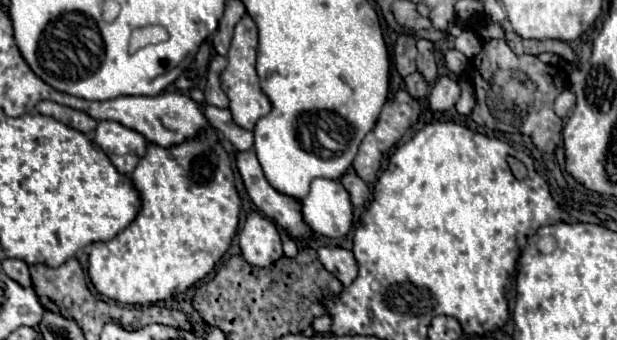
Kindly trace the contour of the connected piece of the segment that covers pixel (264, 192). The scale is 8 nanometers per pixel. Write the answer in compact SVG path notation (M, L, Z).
M240 152L236 156L236 164L242 174L248 196L252 198L256 208L260 212L264 212L270 220L274 220L290 238L308 240L310 228L302 220L300 202L296 198L280 194L278 190L274 190L268 184L256 154L254 152Z

